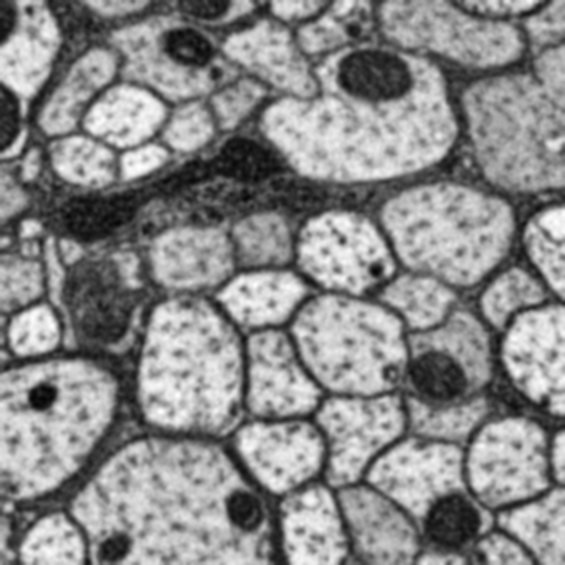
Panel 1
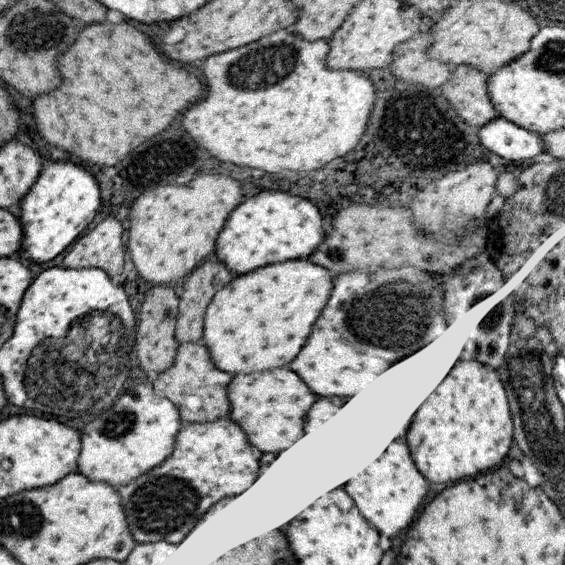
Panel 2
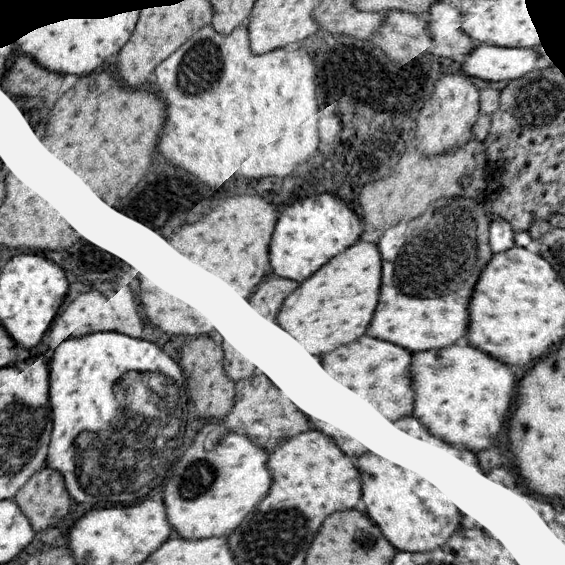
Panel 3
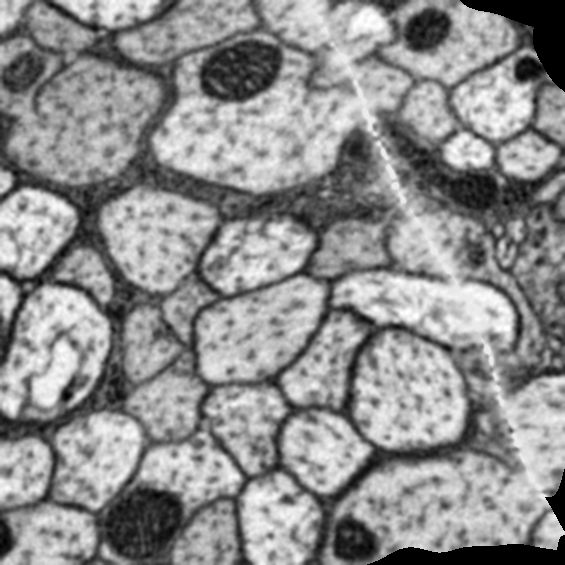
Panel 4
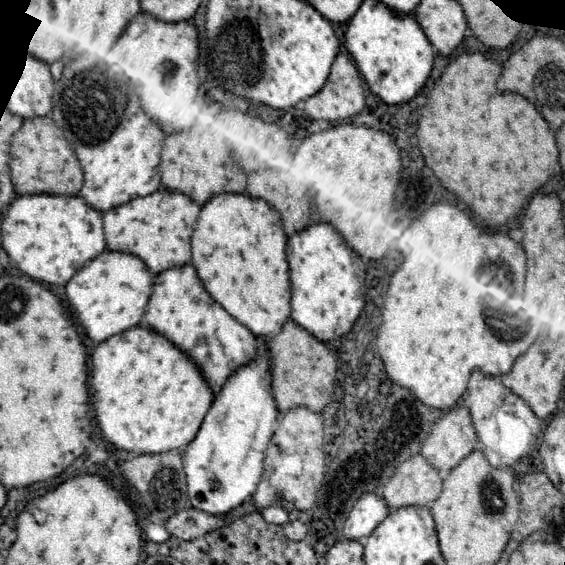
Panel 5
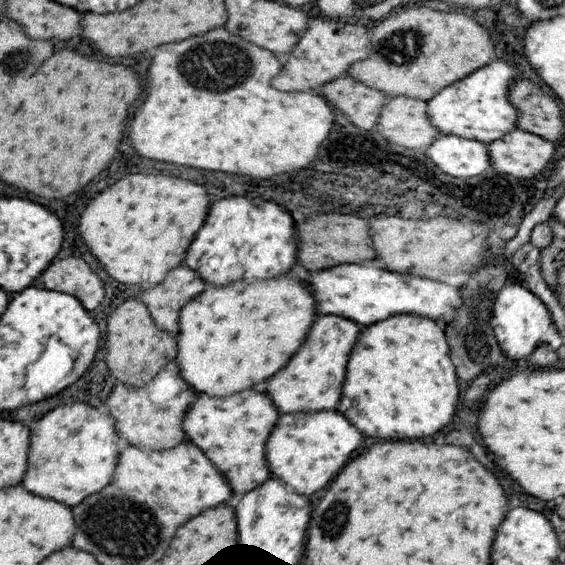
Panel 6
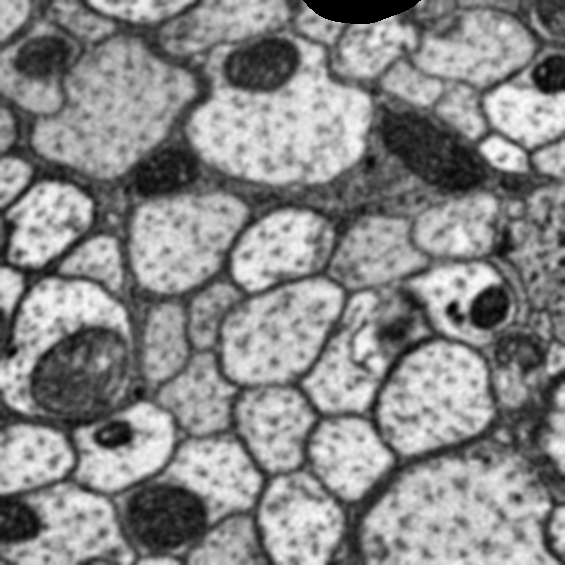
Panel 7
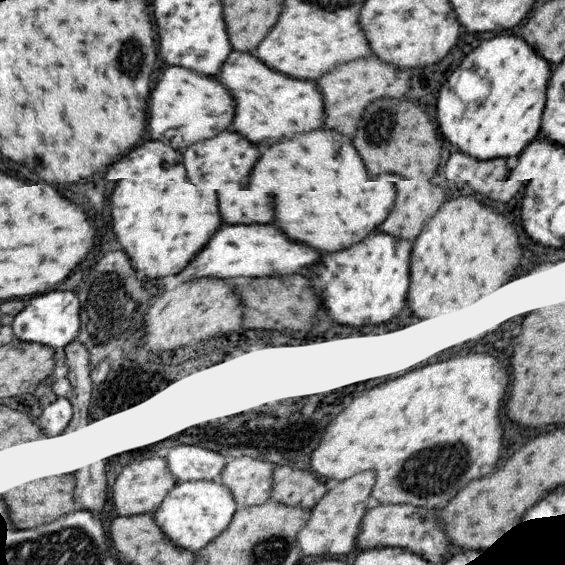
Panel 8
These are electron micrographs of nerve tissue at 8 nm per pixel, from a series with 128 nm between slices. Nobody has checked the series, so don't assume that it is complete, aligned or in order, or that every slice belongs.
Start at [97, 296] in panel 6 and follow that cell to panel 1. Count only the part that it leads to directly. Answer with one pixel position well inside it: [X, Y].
[512, 290]

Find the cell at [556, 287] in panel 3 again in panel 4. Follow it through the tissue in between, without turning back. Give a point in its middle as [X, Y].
[408, 393]

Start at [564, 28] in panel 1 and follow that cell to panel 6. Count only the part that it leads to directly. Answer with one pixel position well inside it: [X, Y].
[40, 18]

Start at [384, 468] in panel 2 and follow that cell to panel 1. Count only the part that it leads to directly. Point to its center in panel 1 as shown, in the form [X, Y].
[280, 456]

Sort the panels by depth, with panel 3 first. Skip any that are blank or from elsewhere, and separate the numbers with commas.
3, 2, 7, 5, 4, 6, 8, 1

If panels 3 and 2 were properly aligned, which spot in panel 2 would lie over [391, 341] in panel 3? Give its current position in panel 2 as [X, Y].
[313, 379]

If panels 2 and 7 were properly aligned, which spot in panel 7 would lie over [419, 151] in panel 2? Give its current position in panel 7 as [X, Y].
[431, 164]

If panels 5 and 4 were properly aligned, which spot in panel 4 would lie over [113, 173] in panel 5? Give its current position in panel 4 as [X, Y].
[212, 476]

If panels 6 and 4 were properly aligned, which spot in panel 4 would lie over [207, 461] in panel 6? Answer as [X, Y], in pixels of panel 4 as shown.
[206, 450]

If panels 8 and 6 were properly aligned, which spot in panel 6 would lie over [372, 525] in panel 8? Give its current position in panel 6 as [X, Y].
[270, 34]

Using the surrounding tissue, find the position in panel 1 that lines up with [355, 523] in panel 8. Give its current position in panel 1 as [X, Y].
[271, 43]

